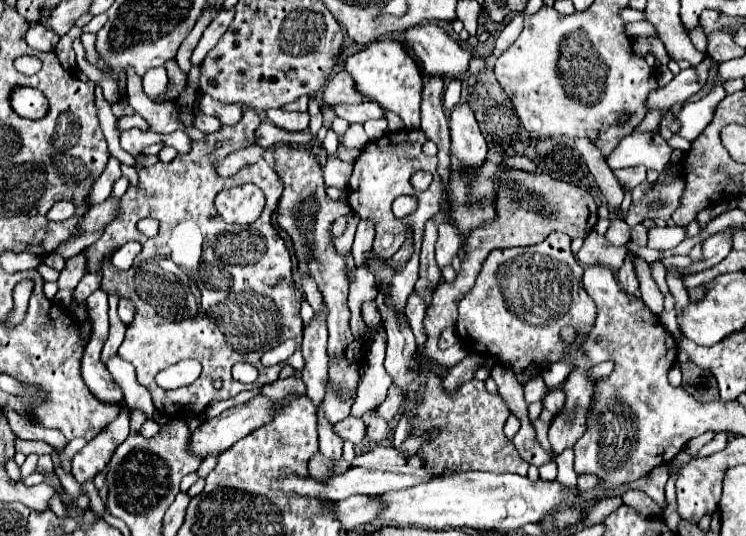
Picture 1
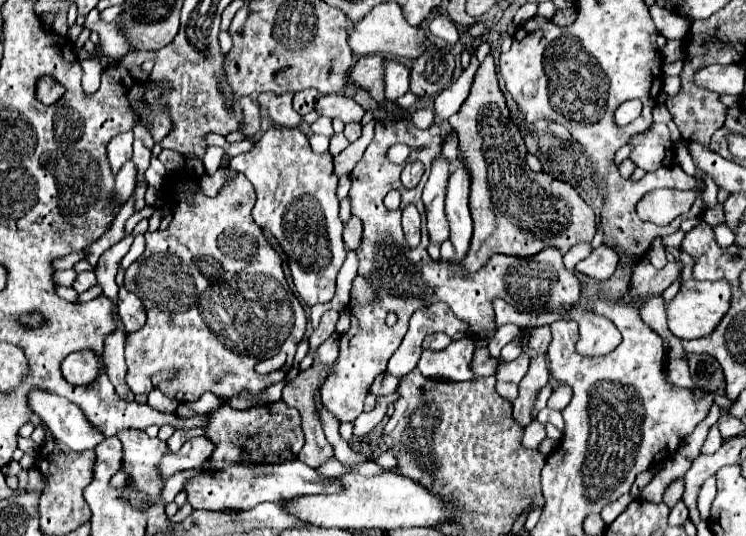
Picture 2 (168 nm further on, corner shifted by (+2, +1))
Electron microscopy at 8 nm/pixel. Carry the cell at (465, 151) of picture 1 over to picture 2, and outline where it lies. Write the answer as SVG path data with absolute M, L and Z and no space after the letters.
M458 161L458 165L450 175L446 195L446 217L450 223L450 241L456 249L456 261L462 261L462 257L466 257L472 239L468 193L470 193L470 173L462 165L462 161Z

